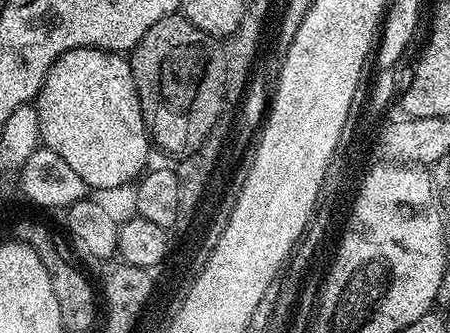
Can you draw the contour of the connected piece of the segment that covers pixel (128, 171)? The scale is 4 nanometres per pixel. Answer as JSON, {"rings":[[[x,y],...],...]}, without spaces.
{"rings":[[[73,49],[64,55],[60,55],[56,59],[56,63],[48,71],[48,75],[42,84],[42,89],[38,92],[36,108],[38,110],[38,126],[42,132],[41,144],[60,155],[60,158],[64,159],[64,162],[68,163],[76,171],[76,174],[84,179],[84,183],[89,185],[91,190],[118,189],[121,185],[128,184],[130,180],[133,182],[147,168],[146,156],[149,155],[150,149],[152,150],[152,142],[150,134],[146,132],[146,124],[142,118],[142,108],[140,107],[134,76],[130,70],[130,62],[123,54],[107,53],[105,49]]]}

